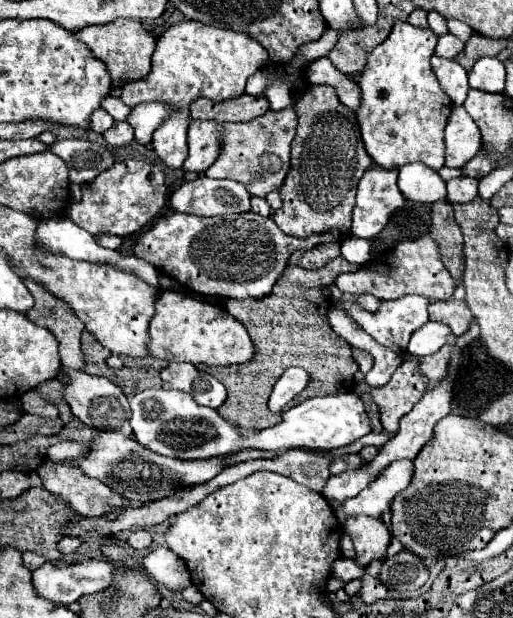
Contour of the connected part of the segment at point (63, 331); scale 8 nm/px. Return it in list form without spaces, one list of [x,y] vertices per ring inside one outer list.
[[[27,282],[25,286],[35,298],[35,306],[27,312],[27,318],[55,334],[59,340],[61,350],[61,362],[63,366],[81,370],[83,368],[83,356],[81,356],[81,332],[83,324],[79,324],[79,318],[71,314],[65,302],[55,298],[53,294],[45,292],[39,284]]]

